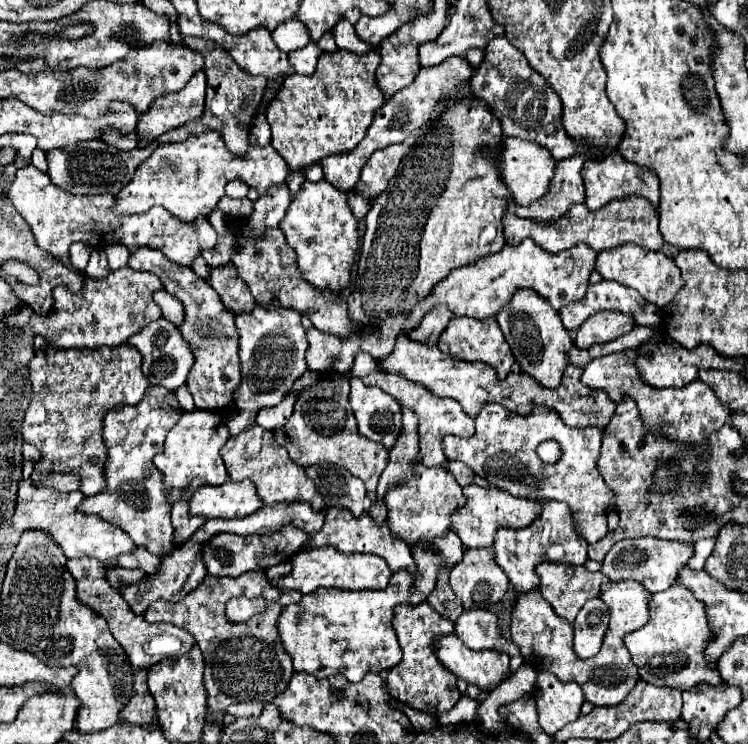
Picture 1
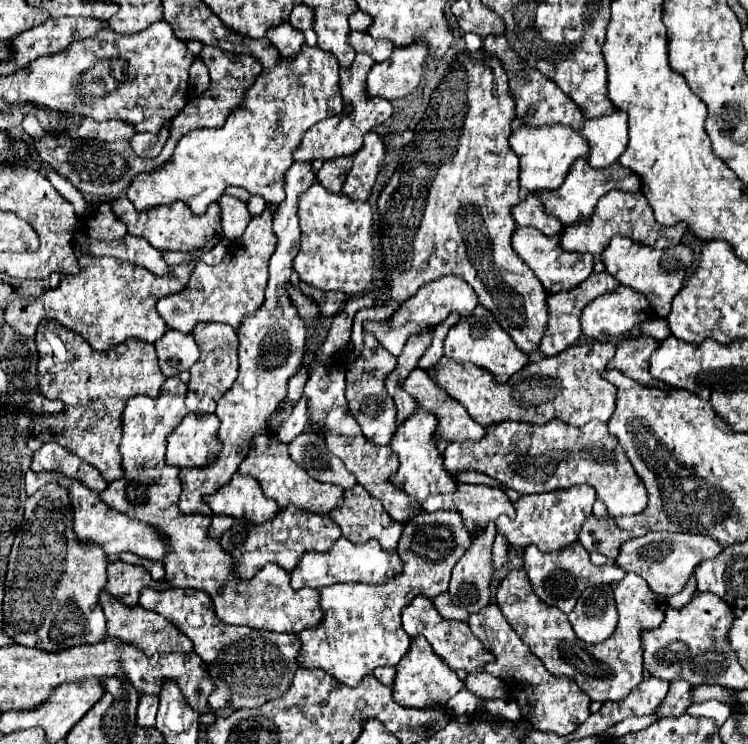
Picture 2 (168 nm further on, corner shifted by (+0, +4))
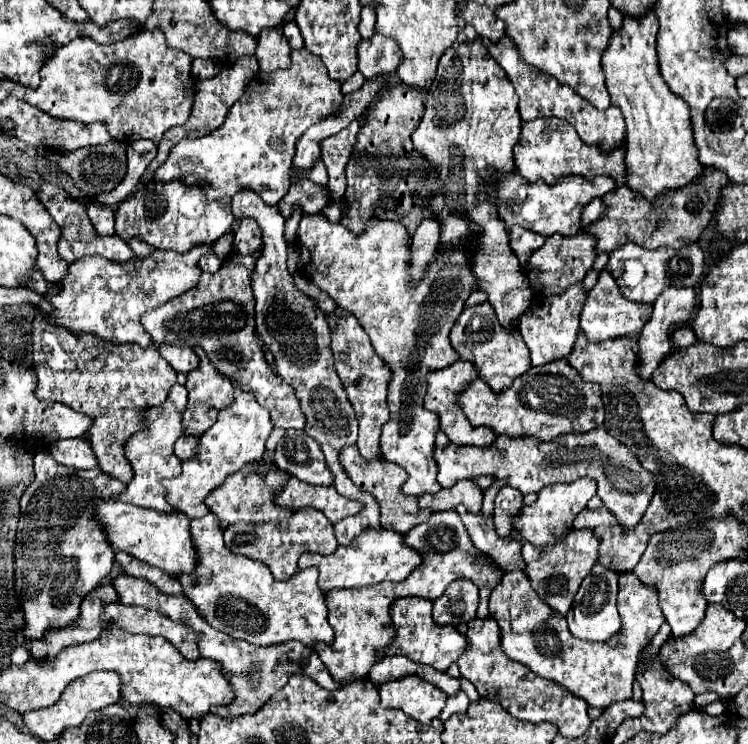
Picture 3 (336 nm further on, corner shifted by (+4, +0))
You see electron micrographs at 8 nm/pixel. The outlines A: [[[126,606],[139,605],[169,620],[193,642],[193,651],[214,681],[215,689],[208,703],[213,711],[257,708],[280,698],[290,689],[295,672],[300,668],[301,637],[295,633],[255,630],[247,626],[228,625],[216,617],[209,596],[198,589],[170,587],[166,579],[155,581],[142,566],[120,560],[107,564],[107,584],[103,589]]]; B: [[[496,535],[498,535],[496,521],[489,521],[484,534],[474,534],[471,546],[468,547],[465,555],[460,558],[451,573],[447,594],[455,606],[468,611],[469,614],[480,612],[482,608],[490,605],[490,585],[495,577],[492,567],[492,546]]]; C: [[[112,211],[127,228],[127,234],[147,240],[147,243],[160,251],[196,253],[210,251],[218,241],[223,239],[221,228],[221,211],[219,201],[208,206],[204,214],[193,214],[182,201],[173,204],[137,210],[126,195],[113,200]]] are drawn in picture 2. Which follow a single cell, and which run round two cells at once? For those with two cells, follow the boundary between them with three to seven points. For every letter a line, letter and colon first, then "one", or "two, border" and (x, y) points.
A: two, border (169, 587), (160, 590), (146, 586), (138, 595), (137, 602), (139, 604)
B: one
C: one

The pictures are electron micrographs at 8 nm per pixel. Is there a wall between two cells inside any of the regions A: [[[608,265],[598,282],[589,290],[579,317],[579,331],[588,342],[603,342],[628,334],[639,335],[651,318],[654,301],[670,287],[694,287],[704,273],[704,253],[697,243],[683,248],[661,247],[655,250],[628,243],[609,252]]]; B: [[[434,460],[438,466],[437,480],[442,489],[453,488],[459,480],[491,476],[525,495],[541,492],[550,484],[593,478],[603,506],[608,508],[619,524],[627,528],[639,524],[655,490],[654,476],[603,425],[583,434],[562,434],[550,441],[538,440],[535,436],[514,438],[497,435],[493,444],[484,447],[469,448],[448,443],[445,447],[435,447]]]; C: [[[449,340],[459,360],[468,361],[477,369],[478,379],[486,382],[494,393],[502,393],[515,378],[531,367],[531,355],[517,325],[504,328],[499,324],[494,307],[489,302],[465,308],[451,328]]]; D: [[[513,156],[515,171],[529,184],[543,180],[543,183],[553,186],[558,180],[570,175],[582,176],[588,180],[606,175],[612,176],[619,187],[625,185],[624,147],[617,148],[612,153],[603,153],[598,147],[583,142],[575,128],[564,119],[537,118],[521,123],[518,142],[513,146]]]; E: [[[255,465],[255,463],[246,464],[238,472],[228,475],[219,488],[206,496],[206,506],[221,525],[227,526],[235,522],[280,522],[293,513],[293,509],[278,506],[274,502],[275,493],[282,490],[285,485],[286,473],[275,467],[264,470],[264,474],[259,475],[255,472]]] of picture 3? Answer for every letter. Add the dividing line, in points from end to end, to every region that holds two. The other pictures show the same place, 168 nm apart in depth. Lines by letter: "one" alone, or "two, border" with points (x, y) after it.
A: two, border (607, 267), (607, 271), (613, 277), (619, 291), (626, 298), (632, 301), (653, 304)
B: one
C: one
D: one
E: one

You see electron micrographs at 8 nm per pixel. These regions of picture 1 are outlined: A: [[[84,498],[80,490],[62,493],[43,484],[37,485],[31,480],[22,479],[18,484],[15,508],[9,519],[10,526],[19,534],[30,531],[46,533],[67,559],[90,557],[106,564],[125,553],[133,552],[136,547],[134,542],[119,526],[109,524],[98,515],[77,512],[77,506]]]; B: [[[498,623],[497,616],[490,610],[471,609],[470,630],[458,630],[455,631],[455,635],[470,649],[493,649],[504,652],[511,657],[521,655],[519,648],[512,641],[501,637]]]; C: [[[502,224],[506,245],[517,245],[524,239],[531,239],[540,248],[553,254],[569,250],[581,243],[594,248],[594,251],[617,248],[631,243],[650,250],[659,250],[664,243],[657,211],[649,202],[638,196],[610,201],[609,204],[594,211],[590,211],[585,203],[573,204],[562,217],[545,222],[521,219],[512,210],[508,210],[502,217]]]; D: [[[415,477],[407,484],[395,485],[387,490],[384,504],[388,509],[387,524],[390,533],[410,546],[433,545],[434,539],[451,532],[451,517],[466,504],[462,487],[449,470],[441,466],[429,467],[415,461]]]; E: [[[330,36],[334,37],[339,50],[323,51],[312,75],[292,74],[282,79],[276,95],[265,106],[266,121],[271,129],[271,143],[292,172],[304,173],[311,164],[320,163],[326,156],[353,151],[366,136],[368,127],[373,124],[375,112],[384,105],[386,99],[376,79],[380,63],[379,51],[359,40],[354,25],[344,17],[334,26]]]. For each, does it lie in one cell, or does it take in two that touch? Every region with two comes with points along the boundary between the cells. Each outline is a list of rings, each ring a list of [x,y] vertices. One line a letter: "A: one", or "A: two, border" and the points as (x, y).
A: one
B: one
C: one
D: one
E: two, border (374, 48), (358, 54), (349, 49), (339, 49)

